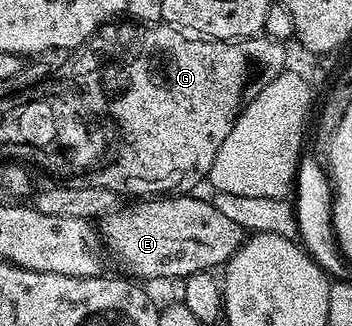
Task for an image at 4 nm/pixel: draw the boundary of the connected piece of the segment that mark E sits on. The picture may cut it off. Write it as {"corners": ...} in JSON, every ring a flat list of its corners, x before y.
{"corners":[[162,195,152,199,141,199,136,203,129,203,133,205,127,206,126,209,124,209,124,207,118,207,114,209,112,213,106,215,106,217,100,218,99,232,101,235,101,240,107,246,108,252,112,254,112,256,114,253,114,255,117,256,118,259,121,260,122,263,134,273,130,274,137,279,146,277,146,279,149,281,157,281,160,279,160,277,163,277,163,279,170,279,173,277,187,278,191,275,195,275,196,273,204,273,206,271,216,270,218,267,224,266,226,263,228,263,233,258,235,253,239,251,241,245,245,242,247,232,246,229,236,224,234,220,227,219,222,212,217,211,213,206,212,200,205,198,204,201,204,199,201,197,193,196,197,195]]}

